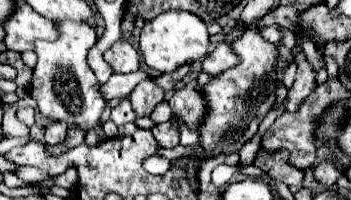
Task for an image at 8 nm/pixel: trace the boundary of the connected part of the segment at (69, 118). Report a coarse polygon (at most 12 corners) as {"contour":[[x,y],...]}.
{"contour":[[58,22],[38,40],[30,96],[52,122],[84,132],[106,102],[86,64],[96,32]]}

